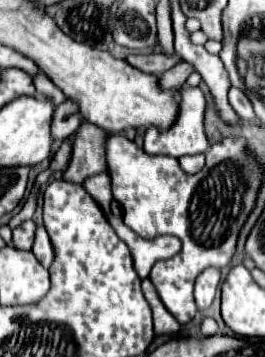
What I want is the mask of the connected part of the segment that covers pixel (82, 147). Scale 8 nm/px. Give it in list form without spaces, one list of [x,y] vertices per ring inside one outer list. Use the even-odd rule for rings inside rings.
[[[83,120],[83,124],[77,130],[75,144],[73,144],[73,158],[69,162],[69,168],[63,172],[63,180],[83,184],[89,176],[101,174],[107,170],[107,158],[105,158],[105,144],[107,132],[95,128],[95,124]]]

